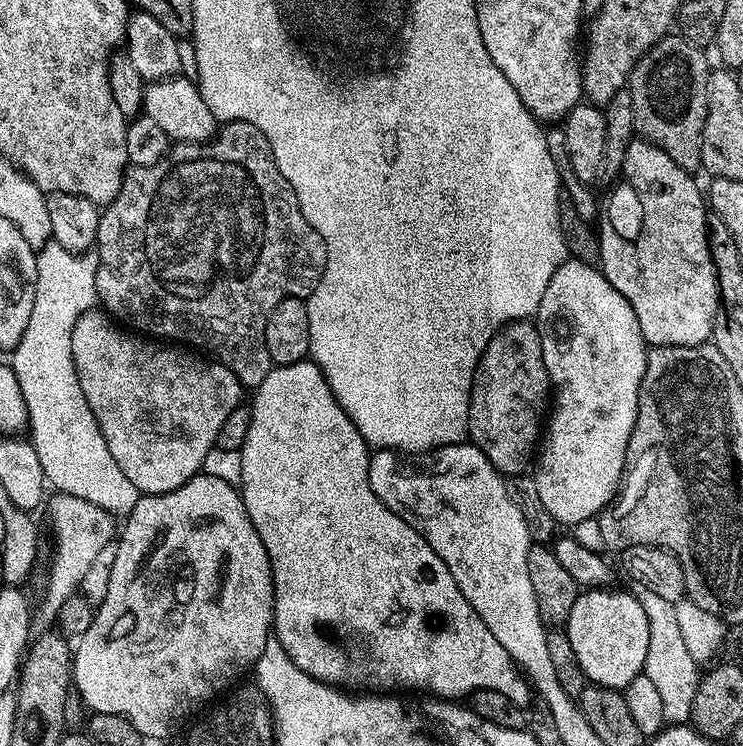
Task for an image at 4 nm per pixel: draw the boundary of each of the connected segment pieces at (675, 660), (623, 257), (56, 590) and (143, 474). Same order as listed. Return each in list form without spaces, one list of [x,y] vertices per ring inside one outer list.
[[[630,582],[629,592],[638,598],[639,605],[646,613],[649,625],[649,647],[644,663],[644,675],[650,678],[658,689],[662,699],[662,712],[665,723],[675,726],[687,723],[691,719],[694,694],[697,693],[699,684],[699,671],[697,663],[686,648],[686,642],[682,639],[682,630],[679,629],[676,604],[659,597],[651,592],[642,582]]]
[[[634,138],[626,150],[626,158],[620,167],[620,175],[615,177],[613,184],[616,185],[613,186],[612,193],[605,200],[603,197],[598,208],[598,225],[600,224],[600,232],[598,228],[600,242],[598,267],[610,282],[610,286],[614,286],[618,290],[618,294],[622,294],[622,298],[626,298],[626,302],[630,302],[630,306],[634,310],[634,318],[638,318],[638,326],[644,335],[645,344],[657,348],[662,346],[698,346],[699,344],[709,343],[713,339],[716,318],[720,310],[720,291],[718,290],[716,271],[714,270],[714,262],[710,258],[710,246],[708,245],[706,218],[709,209],[706,207],[706,196],[701,185],[699,188],[692,179],[694,179],[693,173],[682,170],[682,166],[678,166],[678,162],[674,162],[674,158],[670,158],[670,154],[666,154],[666,150],[654,146],[643,138]]]
[[[56,492],[53,497],[46,504],[48,516],[52,519],[52,573],[48,576],[48,593],[40,604],[41,629],[51,629],[57,623],[62,602],[79,593],[86,570],[90,570],[101,550],[109,550],[118,532],[118,524],[112,521],[108,513],[111,511],[105,505],[86,502],[86,498],[65,492]]]
[[[103,310],[84,312],[78,318],[78,322],[74,322],[74,330],[72,331],[74,366],[78,374],[78,382],[82,386],[82,394],[86,394],[86,402],[102,430],[102,438],[106,438],[106,446],[110,450],[110,455],[114,457],[114,462],[118,462],[118,470],[122,470],[122,474],[126,474],[126,478],[130,482],[134,482],[136,489],[145,496],[157,496],[158,494],[166,494],[170,490],[178,490],[178,486],[190,482],[190,478],[197,476],[203,469],[200,467],[207,462],[208,455],[216,448],[218,430],[222,430],[222,422],[226,422],[226,417],[240,405],[245,399],[244,395],[246,395],[244,385],[238,382],[238,378],[225,364],[212,358],[205,358],[200,354],[193,354],[191,351],[188,351],[189,353],[179,352],[176,348],[179,347],[157,342],[155,339],[137,334],[132,330],[125,330]]]

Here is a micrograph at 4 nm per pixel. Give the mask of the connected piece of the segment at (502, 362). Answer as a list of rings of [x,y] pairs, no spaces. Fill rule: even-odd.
[[[532,322],[503,325],[484,348],[476,376],[472,379],[468,403],[471,443],[476,444],[482,454],[486,454],[501,476],[507,478],[527,473],[542,436],[549,404],[550,381],[542,362],[539,328]]]

